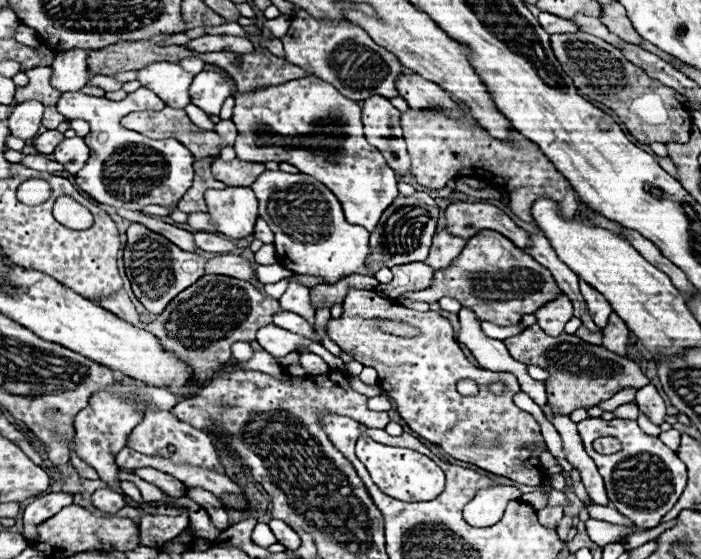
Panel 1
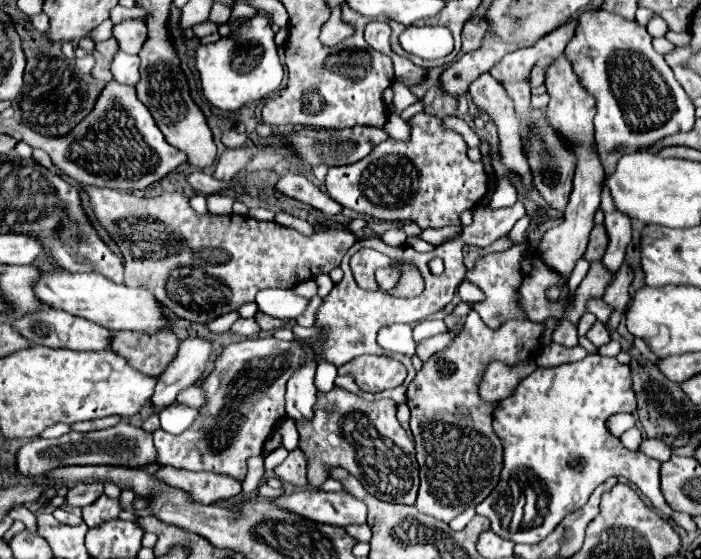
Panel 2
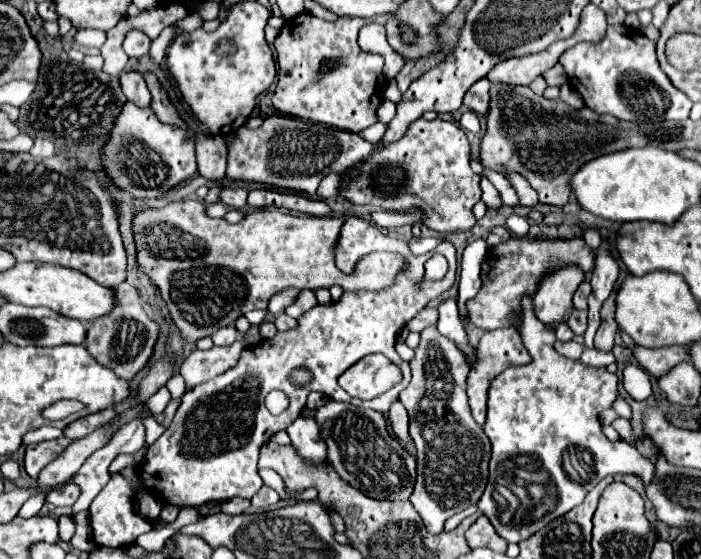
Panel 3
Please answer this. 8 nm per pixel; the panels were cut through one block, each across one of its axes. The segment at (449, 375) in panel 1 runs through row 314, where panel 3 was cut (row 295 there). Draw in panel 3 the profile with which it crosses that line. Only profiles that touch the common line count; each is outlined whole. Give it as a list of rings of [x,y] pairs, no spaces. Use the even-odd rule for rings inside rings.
[[[350,216],[342,226],[342,234],[336,246],[336,266],[344,274],[350,274],[354,272],[354,264],[374,250],[398,252],[406,256],[408,276],[402,274],[392,288],[380,292],[344,292],[338,302],[332,302],[328,306],[314,306],[298,320],[296,330],[278,332],[272,340],[262,340],[260,344],[244,348],[236,366],[208,382],[190,388],[184,394],[170,428],[164,430],[164,434],[152,446],[148,446],[146,460],[138,470],[142,486],[156,492],[168,504],[176,506],[196,506],[208,500],[224,502],[234,496],[250,500],[262,486],[262,478],[258,476],[256,466],[262,444],[268,442],[272,434],[276,434],[278,430],[286,430],[290,422],[294,422],[294,418],[302,412],[306,404],[308,392],[318,390],[324,392],[328,398],[354,404],[356,408],[372,408],[384,414],[388,412],[390,404],[398,400],[398,394],[410,382],[410,366],[398,356],[394,348],[396,336],[422,308],[428,306],[430,300],[438,298],[454,286],[456,256],[454,246],[450,242],[442,242],[440,254],[448,258],[450,268],[444,280],[430,282],[424,278],[424,264],[432,256],[432,252],[424,256],[414,256],[406,240],[382,234],[368,220]],[[410,280],[420,280],[420,290],[414,288]],[[368,352],[382,352],[384,356],[388,356],[394,364],[402,368],[404,380],[398,384],[398,388],[392,388],[374,400],[356,400],[338,386],[338,376],[346,370],[346,366],[352,366],[352,362],[358,362]],[[298,366],[308,366],[308,370],[312,372],[312,382],[302,388],[290,382],[290,372]],[[270,390],[282,390],[290,400],[290,406],[280,416],[268,416],[264,398]]]

